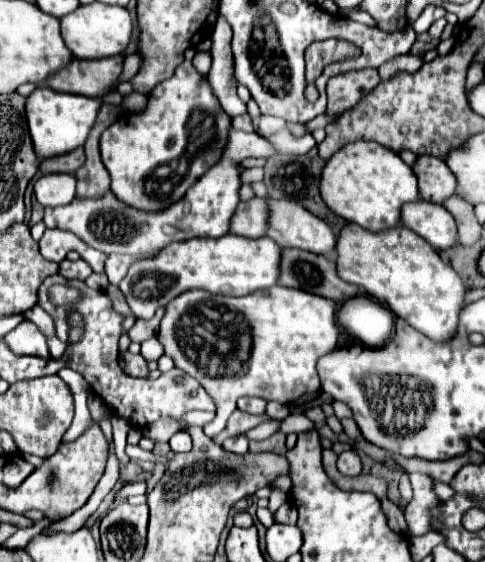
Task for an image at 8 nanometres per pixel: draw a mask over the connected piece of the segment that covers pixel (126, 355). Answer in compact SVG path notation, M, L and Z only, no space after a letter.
M130 351L120 353L120 367L130 377L138 377L138 379L148 379L148 373L150 373L148 365L146 365L146 359L142 355L134 355Z

